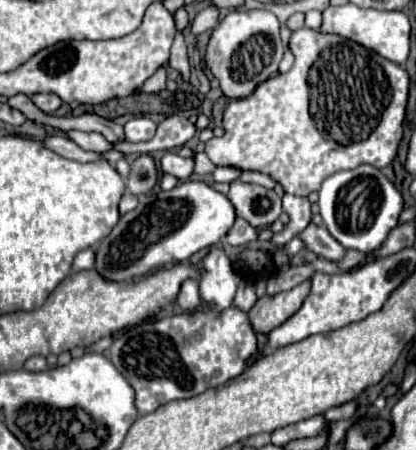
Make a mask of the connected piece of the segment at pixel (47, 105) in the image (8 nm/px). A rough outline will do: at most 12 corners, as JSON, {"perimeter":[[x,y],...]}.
{"perimeter":[[38,93],[30,97],[44,113],[60,107],[60,97],[54,93]]}

